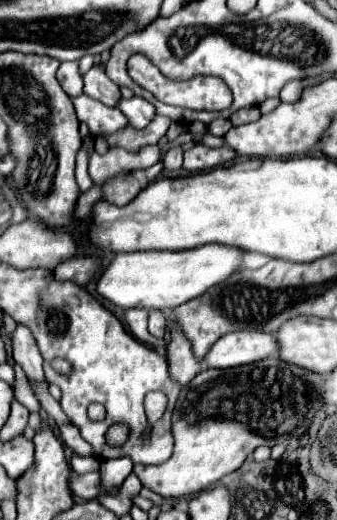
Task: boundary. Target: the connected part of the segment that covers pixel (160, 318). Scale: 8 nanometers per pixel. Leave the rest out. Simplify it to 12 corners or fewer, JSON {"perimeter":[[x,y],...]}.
{"perimeter":[[149,311],[149,333],[163,337],[167,319],[163,311]]}

